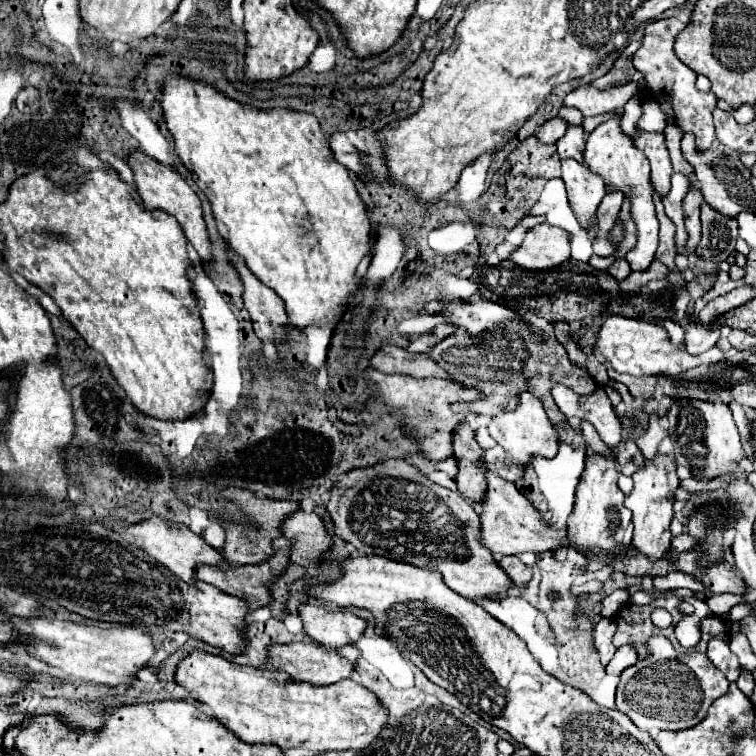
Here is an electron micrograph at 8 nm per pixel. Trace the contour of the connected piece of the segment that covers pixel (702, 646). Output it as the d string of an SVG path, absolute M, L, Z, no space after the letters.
M715 616L703 618L703 620L701 620L701 640L699 640L699 644L695 646L695 650L705 652L705 650L707 650L707 642L709 642L709 638L711 638L711 636L729 638L729 634L725 632L725 620L715 618Z

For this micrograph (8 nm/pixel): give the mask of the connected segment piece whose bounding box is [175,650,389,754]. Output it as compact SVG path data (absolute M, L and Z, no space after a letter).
M193 650L179 660L175 684L191 692L195 700L207 704L219 718L225 718L227 728L245 742L269 742L279 744L281 748L307 748L315 754L331 750L365 750L381 736L383 726L389 724L389 710L379 702L379 698L365 686L349 678L327 686L295 684L289 682L287 674L267 672L263 668L253 666L241 666L219 654L209 654L205 650Z

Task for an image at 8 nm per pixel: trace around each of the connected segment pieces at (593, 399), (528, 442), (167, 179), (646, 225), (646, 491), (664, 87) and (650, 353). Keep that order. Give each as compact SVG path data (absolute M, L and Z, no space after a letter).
M553 382L551 392L559 410L567 418L579 418L579 420L591 422L597 428L601 440L611 448L615 448L621 442L621 422L613 412L611 400L607 398L607 392L603 386L597 384L593 394L583 396L569 386Z
M521 392L517 408L511 412L503 412L491 418L489 422L489 434L497 440L497 444L511 456L511 460L519 466L527 466L529 458L533 454L541 454L547 458L553 458L557 454L557 432L553 430L553 424L549 422L543 404L539 398L535 398L531 392Z
M133 150L127 158L129 168L133 170L133 180L137 186L137 194L141 196L143 204L147 210L153 208L161 208L169 214L173 214L177 218L177 222L181 224L187 240L193 244L193 248L197 250L199 258L205 262L211 258L211 250L209 250L209 238L207 238L207 230L205 230L205 222L203 222L203 214L201 214L201 200L199 196L191 190L191 186L185 182L185 178L169 168L167 164L147 156L143 150Z
M613 116L607 122L599 124L591 134L587 134L585 144L585 164L593 172L601 174L609 188L621 190L631 198L631 216L637 222L637 246L625 258L631 264L631 270L647 270L655 258L657 250L657 232L659 222L653 206L653 190L649 186L649 162L647 156L633 144L633 138L621 130L621 116Z
M657 456L653 460L647 460L645 468L633 474L633 482L635 488L625 498L625 506L633 512L633 524L635 524L633 548L639 550L643 556L647 556L651 562L657 562L669 550L673 538L669 532L669 524L673 518L673 494L679 488L675 460L671 456Z
M663 18L663 20L649 22L645 28L643 44L633 56L633 66L645 76L649 90L653 92L655 100L661 104L669 122L677 124L681 128L681 132L693 132L697 148L707 150L713 146L713 138L715 138L711 112L717 106L717 98L711 92L699 92L695 88L697 74L691 72L679 58L675 58L673 42L675 42L675 36L683 28L685 28L685 22L681 22L677 18Z
M619 314L603 316L603 324L597 332L595 346L593 348L583 348L583 352L603 356L605 362L609 362L615 372L627 372L627 374L633 374L633 376L681 374L689 368L695 368L691 354L671 346L669 334L663 326L653 324L653 322L645 322L645 320L625 318L625 316L619 316Z

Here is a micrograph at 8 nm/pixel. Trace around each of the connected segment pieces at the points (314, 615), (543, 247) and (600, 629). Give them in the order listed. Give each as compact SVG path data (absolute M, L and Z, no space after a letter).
M305 602L299 606L305 634L325 646L345 646L357 642L365 630L365 620L349 610L327 610L321 604Z
M539 224L525 234L523 244L511 254L517 266L527 270L547 270L569 258L569 234L561 228Z
M601 618L593 626L593 644L599 652L601 662L609 662L615 654L615 644L613 644L615 632L617 632L617 622L613 618Z

